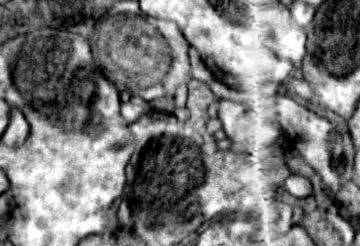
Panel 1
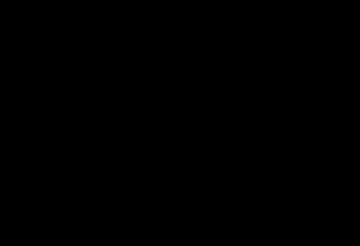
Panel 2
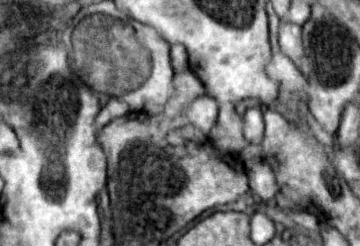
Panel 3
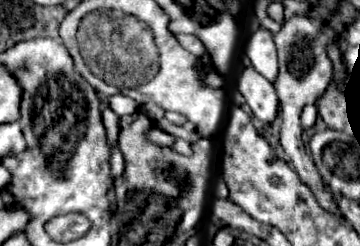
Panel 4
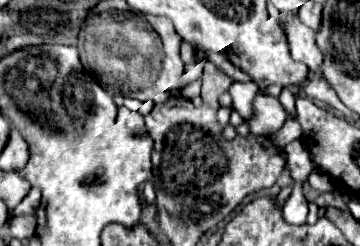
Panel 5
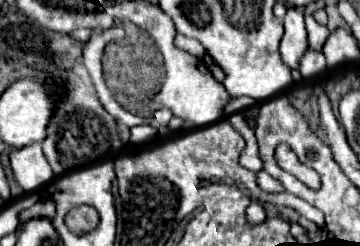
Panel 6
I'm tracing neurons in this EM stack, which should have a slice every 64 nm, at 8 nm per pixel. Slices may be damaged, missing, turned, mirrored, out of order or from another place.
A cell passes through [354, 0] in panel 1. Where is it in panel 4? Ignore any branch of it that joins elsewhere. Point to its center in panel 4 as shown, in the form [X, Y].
[305, 73]

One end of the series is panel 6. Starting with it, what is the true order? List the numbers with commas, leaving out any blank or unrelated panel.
6, 4, 3, 5, 1

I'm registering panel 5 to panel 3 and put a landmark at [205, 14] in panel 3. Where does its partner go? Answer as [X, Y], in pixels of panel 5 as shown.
[208, 11]

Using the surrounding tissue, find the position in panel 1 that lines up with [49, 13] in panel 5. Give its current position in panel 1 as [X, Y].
[65, 5]

